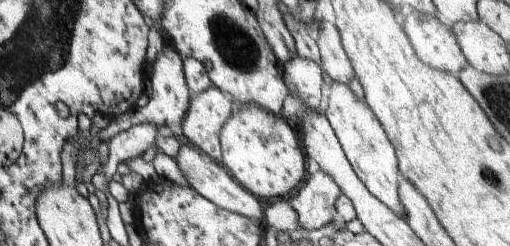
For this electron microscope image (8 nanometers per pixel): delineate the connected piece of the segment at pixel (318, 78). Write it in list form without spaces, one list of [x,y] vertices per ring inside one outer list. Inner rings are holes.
[[[296,57],[285,64],[284,82],[292,94],[306,107],[316,109],[322,96],[323,68],[313,60]]]

